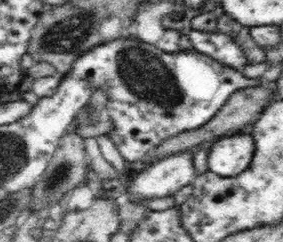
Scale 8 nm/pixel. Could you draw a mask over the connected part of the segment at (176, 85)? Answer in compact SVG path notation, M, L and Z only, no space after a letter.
M131 37L89 49L73 63L67 75L89 81L93 91L101 88L107 92L105 112L115 127L108 136L129 162L145 160L155 147L179 133L203 128L229 96L259 83L259 77L244 77L241 71L223 66L194 49L165 53Z

